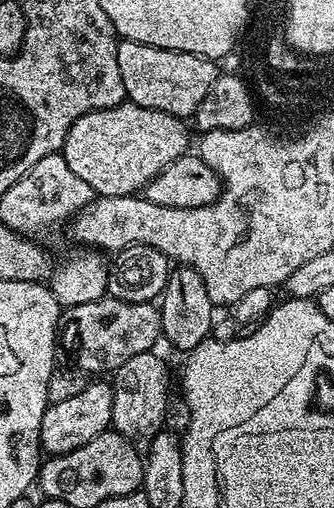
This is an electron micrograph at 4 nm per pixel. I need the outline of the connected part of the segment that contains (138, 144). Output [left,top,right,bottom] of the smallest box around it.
[60,102,192,196]

